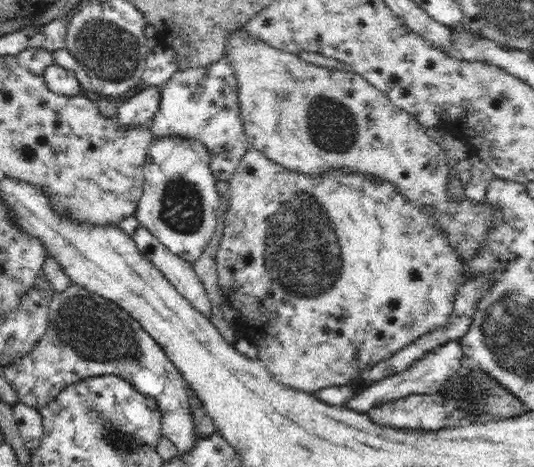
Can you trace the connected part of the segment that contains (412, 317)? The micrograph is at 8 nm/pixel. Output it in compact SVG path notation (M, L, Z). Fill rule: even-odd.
M250 146L229 181L229 191L231 195L227 200L223 238L216 253L218 285L223 301L228 301L238 311L235 329L242 338L256 346L258 358L276 382L309 393L328 386L347 385L354 382L362 370L376 366L378 362L390 358L423 334L431 333L448 324L456 292L468 277L463 268L464 262L450 245L448 235L437 229L433 212L429 208L416 206L415 202L400 194L391 182L338 170L316 177L300 175L266 158L259 150Z

